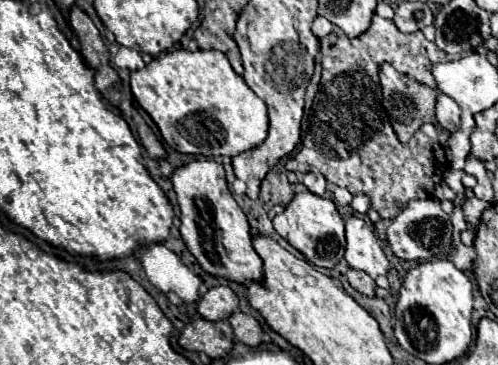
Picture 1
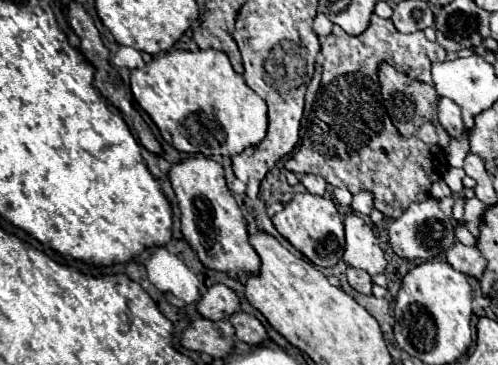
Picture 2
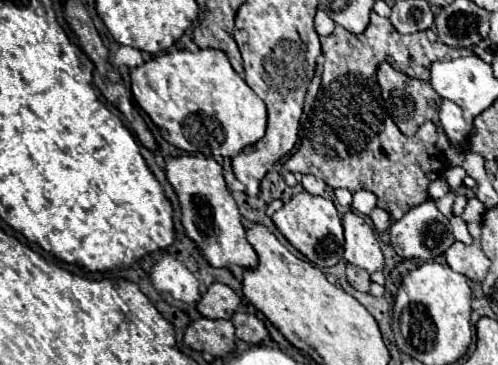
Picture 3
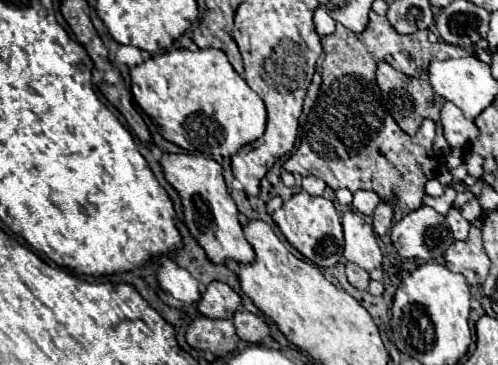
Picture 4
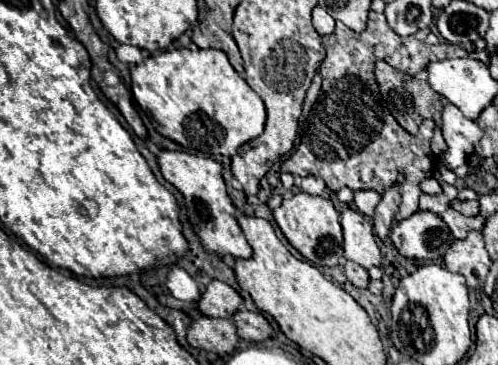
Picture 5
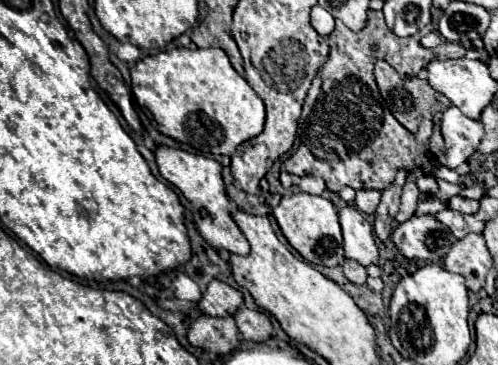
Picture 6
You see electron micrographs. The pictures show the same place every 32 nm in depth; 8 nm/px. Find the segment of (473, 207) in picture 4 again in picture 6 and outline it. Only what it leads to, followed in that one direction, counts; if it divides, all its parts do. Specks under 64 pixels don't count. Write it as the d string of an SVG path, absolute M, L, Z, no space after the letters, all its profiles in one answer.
M454 196L450 202L448 202L448 208L460 212L460 214L476 214L480 204L478 200L468 200L468 198L460 198L460 196Z

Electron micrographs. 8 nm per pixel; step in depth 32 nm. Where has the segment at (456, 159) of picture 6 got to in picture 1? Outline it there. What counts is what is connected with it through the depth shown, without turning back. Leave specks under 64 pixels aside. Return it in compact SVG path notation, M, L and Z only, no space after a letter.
M438 92L438 98L436 98L436 120L442 128L446 128L450 132L456 132L458 126L460 126L460 108L458 108L458 104L442 92Z

